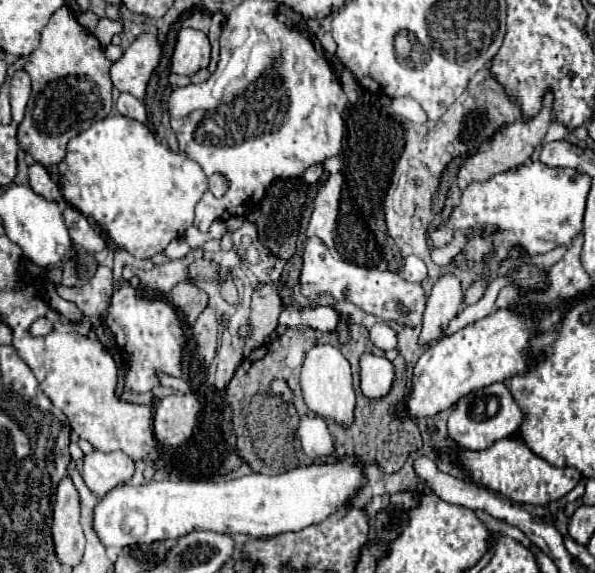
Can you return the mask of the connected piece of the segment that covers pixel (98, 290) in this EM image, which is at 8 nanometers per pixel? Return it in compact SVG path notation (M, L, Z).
M98 265L94 277L86 285L74 289L58 289L58 295L66 301L76 303L84 313L84 321L100 323L106 317L112 297L112 269Z

